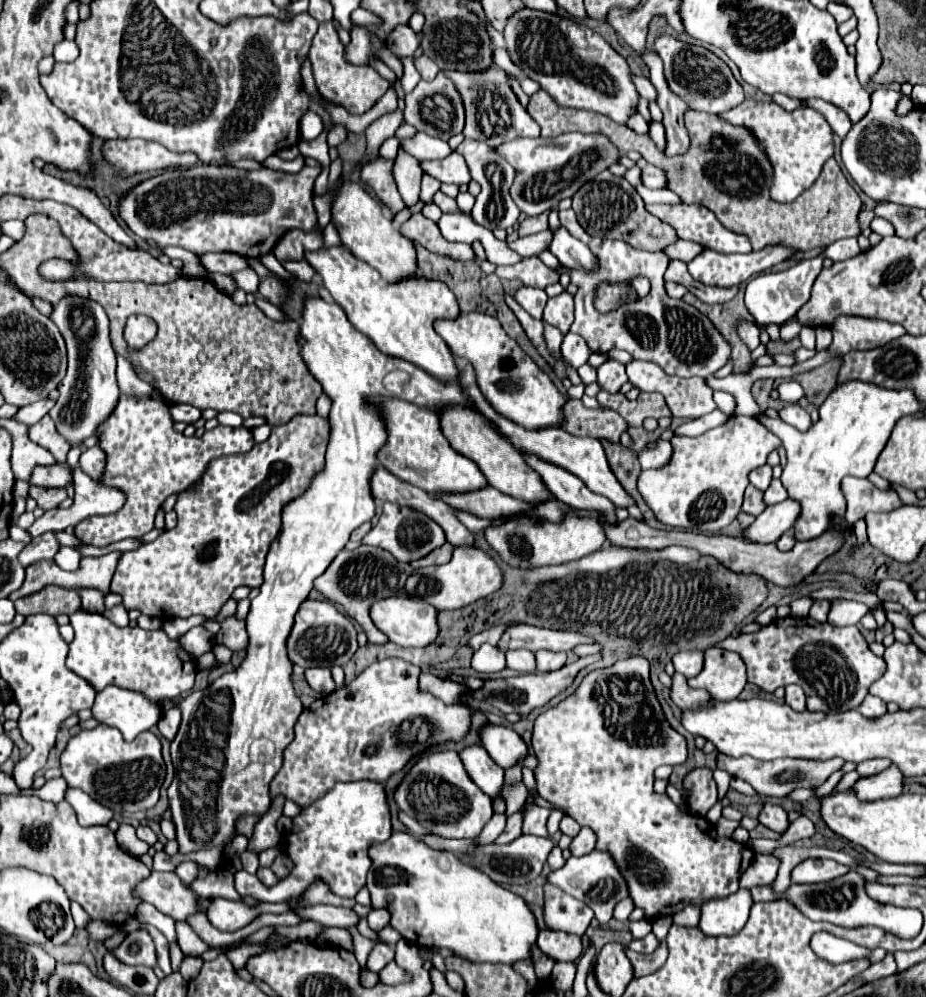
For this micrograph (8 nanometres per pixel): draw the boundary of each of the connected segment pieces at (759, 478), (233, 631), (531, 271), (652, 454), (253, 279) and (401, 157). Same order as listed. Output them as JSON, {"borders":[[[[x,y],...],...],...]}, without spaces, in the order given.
{"borders":[[[[762,465],[762,467],[754,469],[748,479],[750,479],[750,485],[754,485],[760,491],[766,491],[768,485],[770,485],[770,479],[772,479],[772,467],[770,465]]],[[[236,615],[226,617],[220,621],[220,631],[214,635],[216,645],[224,645],[230,651],[244,651],[248,645],[248,633],[246,633],[246,623],[238,619]]],[[[538,257],[522,259],[520,263],[516,263],[512,267],[500,267],[496,271],[496,275],[500,279],[518,279],[528,287],[540,287],[540,289],[544,289],[552,283],[558,283],[558,277],[560,277],[558,271],[546,267]]],[[[656,439],[656,441],[652,441],[652,447],[644,447],[638,453],[638,461],[640,461],[642,469],[656,469],[656,467],[666,465],[670,455],[672,455],[672,445],[668,441]]],[[[249,267],[239,271],[238,273],[232,274],[232,277],[236,281],[239,289],[244,290],[246,293],[252,293],[256,295],[258,293],[258,286],[260,279],[255,271]]],[[[402,149],[398,151],[398,157],[394,159],[394,181],[398,185],[398,191],[406,205],[416,205],[421,191],[421,179],[423,171],[420,163]]]]}

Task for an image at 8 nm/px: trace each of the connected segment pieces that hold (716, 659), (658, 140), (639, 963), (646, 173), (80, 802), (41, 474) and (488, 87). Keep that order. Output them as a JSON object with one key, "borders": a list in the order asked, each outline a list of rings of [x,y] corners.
{"borders":[[[[710,647],[704,653],[704,669],[688,679],[694,689],[706,689],[716,701],[730,701],[746,685],[746,663],[734,651]]],[[[650,123],[650,137],[656,143],[658,151],[666,151],[666,135],[664,135],[664,125],[662,123]]],[[[662,941],[658,945],[658,949],[654,953],[650,953],[650,955],[640,955],[640,953],[630,951],[630,949],[626,949],[626,955],[634,965],[634,975],[642,977],[642,975],[650,975],[650,973],[658,971],[664,965],[664,961],[668,957],[668,949],[666,949],[666,943]]],[[[646,165],[642,169],[642,181],[646,187],[650,189],[664,189],[668,185],[668,175],[660,169],[660,167],[654,167],[654,165]]],[[[68,787],[66,789],[66,801],[76,811],[80,825],[106,825],[112,819],[112,811],[94,801],[90,795],[82,793],[82,789]]],[[[38,465],[38,469],[34,469],[34,473],[30,475],[30,485],[66,487],[70,479],[72,475],[60,465]]],[[[490,65],[490,69],[484,71],[474,71],[474,73],[456,73],[456,71],[440,71],[454,81],[462,105],[466,109],[466,125],[464,125],[464,137],[476,139],[476,141],[486,141],[486,145],[496,147],[504,141],[510,141],[514,137],[538,137],[540,127],[536,121],[528,115],[526,107],[514,97],[514,91],[510,87],[512,75],[498,65]]]]}

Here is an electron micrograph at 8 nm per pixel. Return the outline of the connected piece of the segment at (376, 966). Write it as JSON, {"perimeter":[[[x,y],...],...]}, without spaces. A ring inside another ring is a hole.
{"perimeter":[[[374,945],[374,949],[368,955],[368,969],[370,971],[380,971],[386,963],[390,963],[394,959],[394,947],[390,945]]]}

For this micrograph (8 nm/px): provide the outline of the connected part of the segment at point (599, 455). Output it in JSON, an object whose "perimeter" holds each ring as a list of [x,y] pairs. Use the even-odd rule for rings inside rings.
{"perimeter":[[[462,365],[460,383],[466,387],[468,397],[478,405],[480,413],[486,415],[486,417],[490,417],[490,419],[500,427],[500,431],[516,445],[516,449],[528,451],[528,453],[536,453],[538,457],[542,457],[542,459],[546,459],[546,461],[552,461],[552,463],[556,463],[556,465],[568,469],[568,471],[574,473],[578,479],[582,479],[582,483],[584,483],[590,491],[594,491],[594,493],[598,493],[598,495],[604,495],[604,497],[610,499],[616,507],[630,507],[630,505],[636,505],[634,499],[622,489],[620,481],[614,477],[614,473],[612,473],[612,469],[610,469],[610,465],[608,465],[604,447],[602,447],[602,443],[600,443],[598,439],[574,437],[574,435],[566,433],[564,429],[538,429],[538,431],[528,431],[528,429],[524,429],[524,427],[520,427],[520,425],[514,425],[512,421],[500,417],[500,415],[488,405],[488,401],[482,397],[480,389],[478,389],[478,385],[476,385],[476,379],[474,379],[474,369],[472,369],[470,365]]]}

